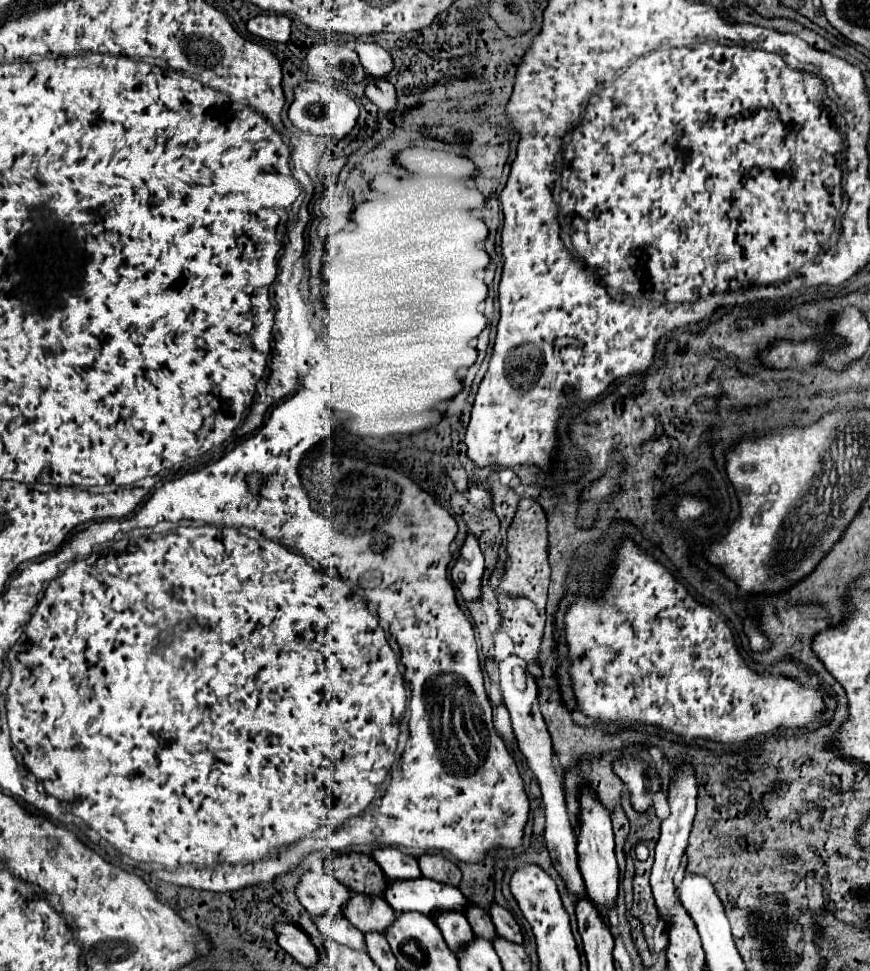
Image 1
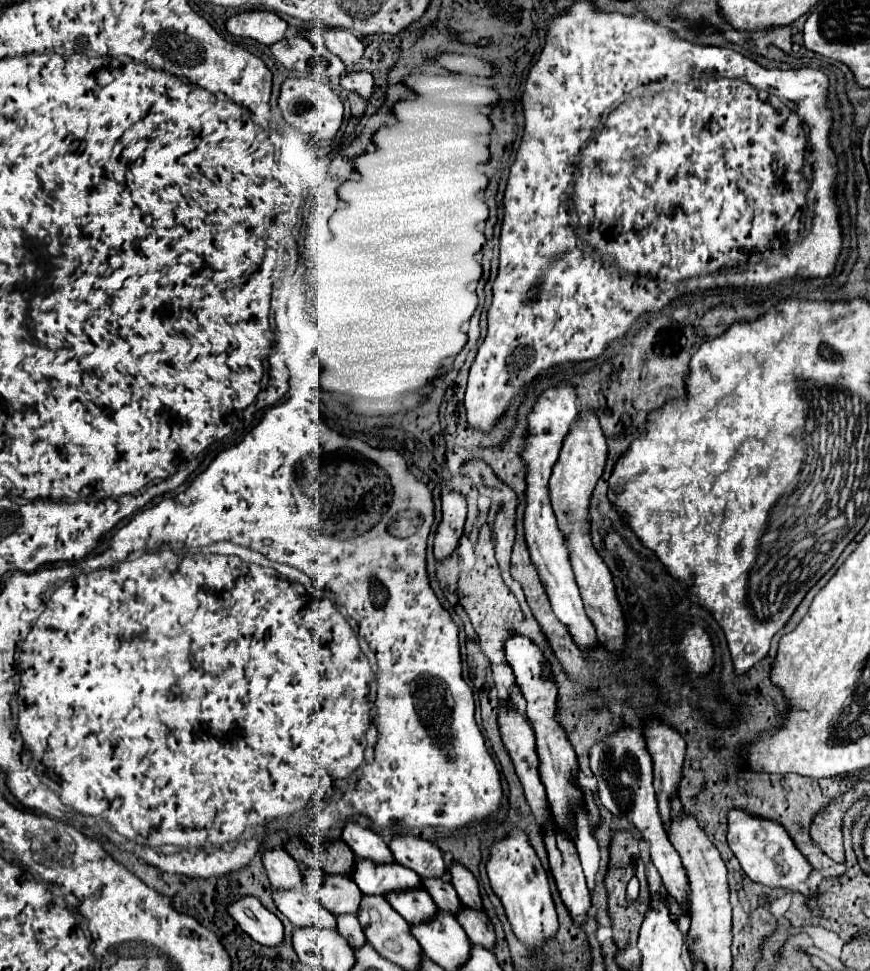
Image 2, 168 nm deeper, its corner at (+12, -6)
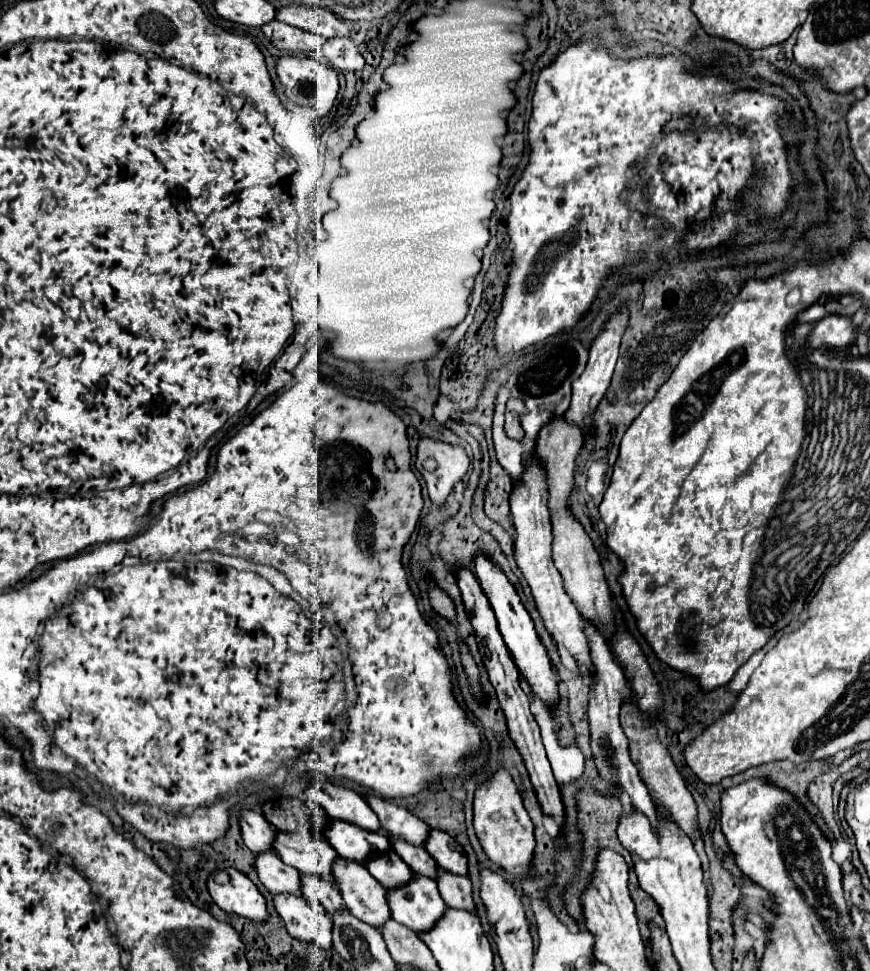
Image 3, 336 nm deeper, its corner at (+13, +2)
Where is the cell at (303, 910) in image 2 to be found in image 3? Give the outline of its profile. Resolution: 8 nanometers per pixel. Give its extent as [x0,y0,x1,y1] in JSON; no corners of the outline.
[256,851,300,895]

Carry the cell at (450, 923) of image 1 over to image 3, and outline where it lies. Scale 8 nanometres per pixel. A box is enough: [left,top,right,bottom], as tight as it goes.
[364,851,414,889]

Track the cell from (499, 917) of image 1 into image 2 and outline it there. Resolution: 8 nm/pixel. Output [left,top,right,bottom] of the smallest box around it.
[449,861,485,911]

